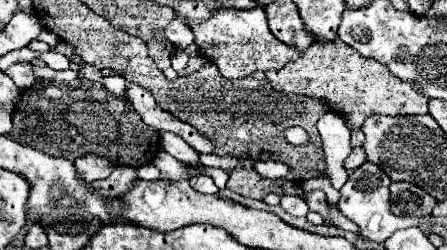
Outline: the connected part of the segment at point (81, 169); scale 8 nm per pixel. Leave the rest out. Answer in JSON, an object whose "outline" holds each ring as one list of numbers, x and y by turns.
{"outline":[[82,155,74,161,74,167,76,167,76,173,80,179,84,179,86,183,92,183,96,179,106,179,114,165,108,161,108,159,102,159,102,157,96,157,96,155]]}

